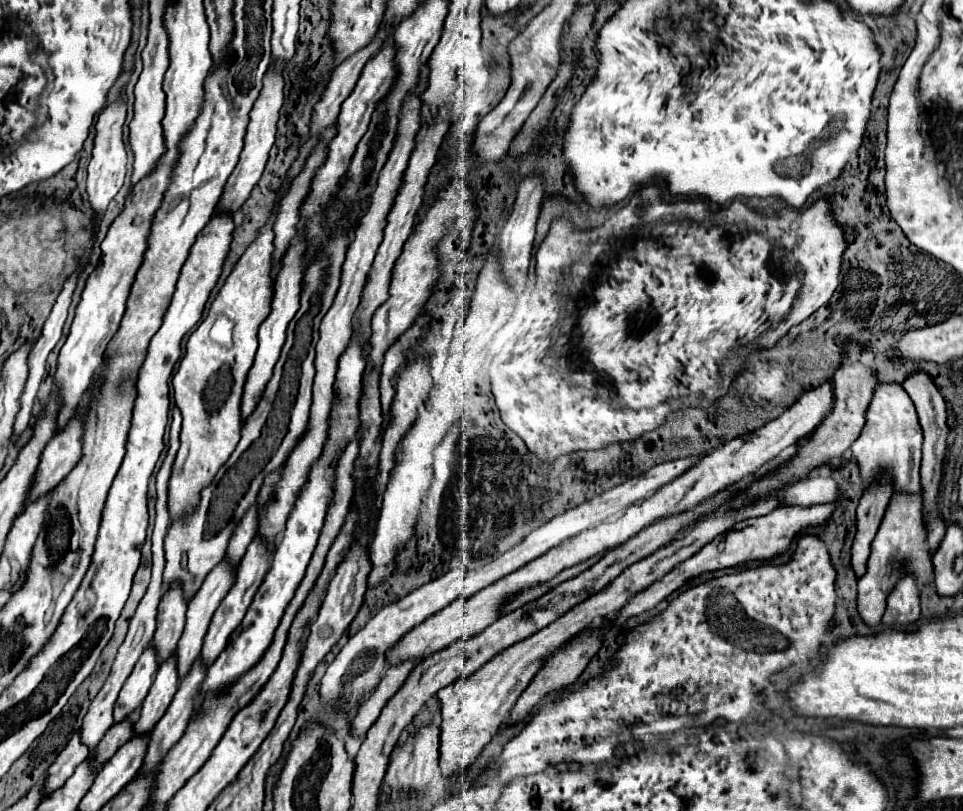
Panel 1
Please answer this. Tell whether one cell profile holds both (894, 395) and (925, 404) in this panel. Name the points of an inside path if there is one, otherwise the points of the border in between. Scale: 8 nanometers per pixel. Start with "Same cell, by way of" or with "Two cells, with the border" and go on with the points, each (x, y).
Two cells, with the border (901, 385), (908, 394), (908, 397), (914, 402), (920, 427), (922, 427), (923, 431), (920, 469), (921, 484)

